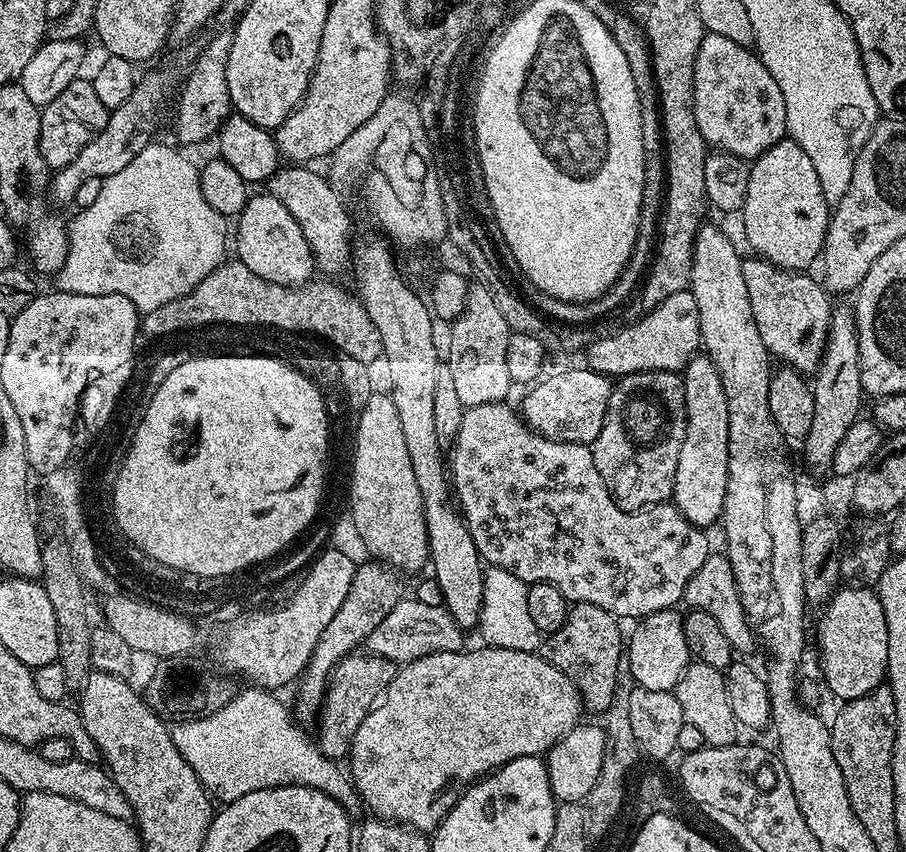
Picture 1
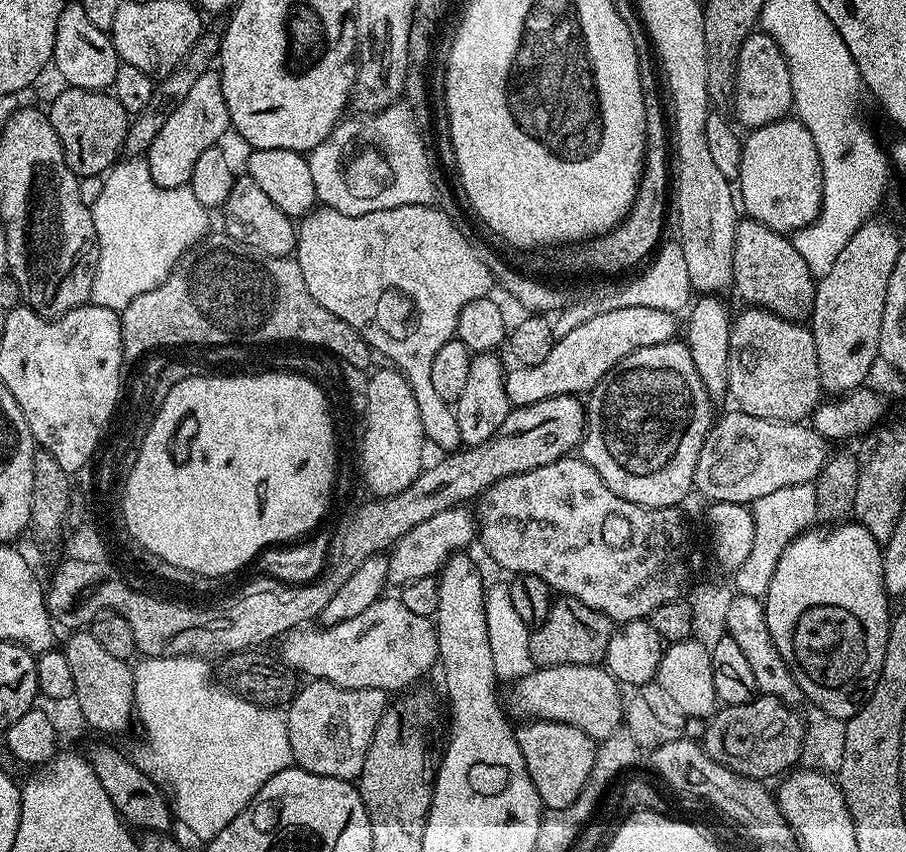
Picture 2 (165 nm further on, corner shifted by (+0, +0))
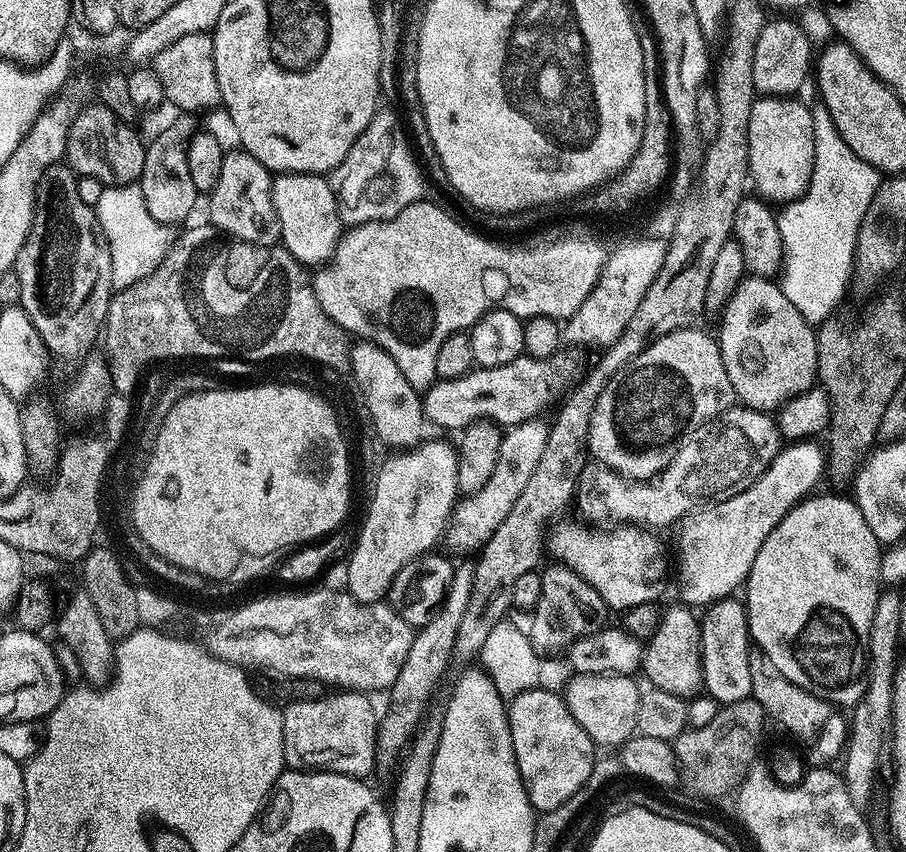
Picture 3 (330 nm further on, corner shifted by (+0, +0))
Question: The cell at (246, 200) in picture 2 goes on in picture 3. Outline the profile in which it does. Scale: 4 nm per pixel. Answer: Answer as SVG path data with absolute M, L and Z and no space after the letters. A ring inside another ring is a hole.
M243 150L225 151L218 182L212 187L208 200L208 216L213 229L229 232L229 237L245 244L260 244L271 248L281 243L280 223L272 201L273 173L258 158Z

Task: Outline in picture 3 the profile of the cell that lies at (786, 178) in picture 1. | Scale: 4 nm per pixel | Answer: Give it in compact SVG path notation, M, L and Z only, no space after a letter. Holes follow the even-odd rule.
M761 95L752 104L748 127L748 169L750 180L765 201L777 200L783 206L789 200L797 200L808 188L814 170L814 118L813 109L807 108L800 98L790 96Z

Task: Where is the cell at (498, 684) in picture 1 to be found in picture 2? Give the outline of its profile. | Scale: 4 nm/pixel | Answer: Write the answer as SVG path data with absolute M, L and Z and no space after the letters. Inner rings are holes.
M556 664L552 668L537 667L530 675L515 681L511 688L512 693L508 700L506 696L506 704L513 717L524 716L520 718L569 724L582 730L594 742L610 738L610 734L621 731L626 696L618 681L603 666Z

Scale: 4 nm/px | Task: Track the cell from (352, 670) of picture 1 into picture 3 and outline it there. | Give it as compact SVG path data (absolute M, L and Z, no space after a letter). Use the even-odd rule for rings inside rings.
M340 690L319 700L303 700L283 709L284 762L292 770L337 772L343 776L368 778L376 764L378 712L362 692Z

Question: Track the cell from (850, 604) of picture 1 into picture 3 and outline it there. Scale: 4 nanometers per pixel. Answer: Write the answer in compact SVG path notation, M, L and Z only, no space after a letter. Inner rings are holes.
M812 494L801 500L784 515L782 522L778 522L778 526L774 526L774 530L770 530L766 542L762 542L762 550L758 550L758 558L754 558L752 569L746 581L746 589L748 588L748 600L746 599L748 635L751 643L763 652L766 659L774 662L774 666L778 666L778 670L790 682L802 686L813 696L821 696L833 706L841 704L845 710L848 710L859 702L864 693L870 622L873 621L874 610L878 606L882 593L880 583L882 545L878 538L874 538L874 530L870 530L870 526L866 526L866 518L862 518L862 510L858 510L855 499L849 498L847 495L845 495L846 497L816 495Z

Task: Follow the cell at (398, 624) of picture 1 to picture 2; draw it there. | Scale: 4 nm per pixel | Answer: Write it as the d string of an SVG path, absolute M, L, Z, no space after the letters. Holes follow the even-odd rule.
M388 599L376 600L374 606L369 606L367 610L362 610L362 614L349 620L337 624L324 624L316 629L312 629L314 628L312 626L303 626L289 632L282 640L283 663L297 673L305 672L305 677L313 680L328 680L339 688L377 688L389 694L409 689L421 681L418 679L426 675L432 667L434 669L437 667L440 651L436 626L429 617L413 614L408 607L402 606L400 599Z

